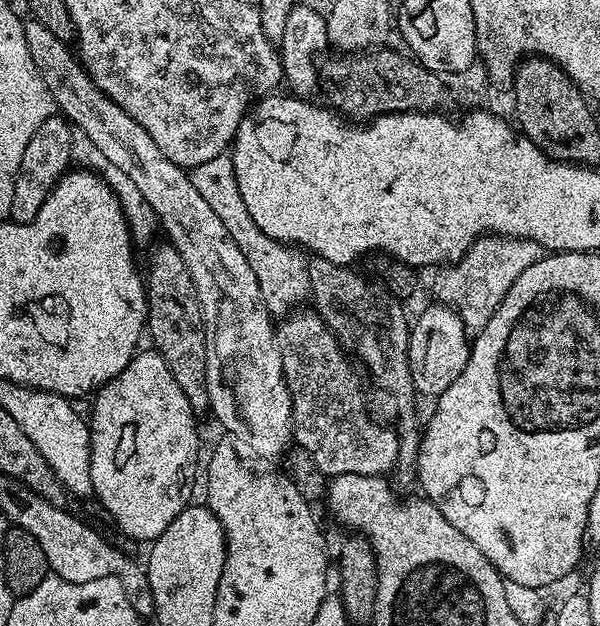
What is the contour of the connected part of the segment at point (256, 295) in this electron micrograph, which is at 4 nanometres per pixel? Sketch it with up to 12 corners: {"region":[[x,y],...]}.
{"region":[[34,19],[56,110],[185,259],[215,416],[265,460],[291,392],[257,275],[182,165]]}

